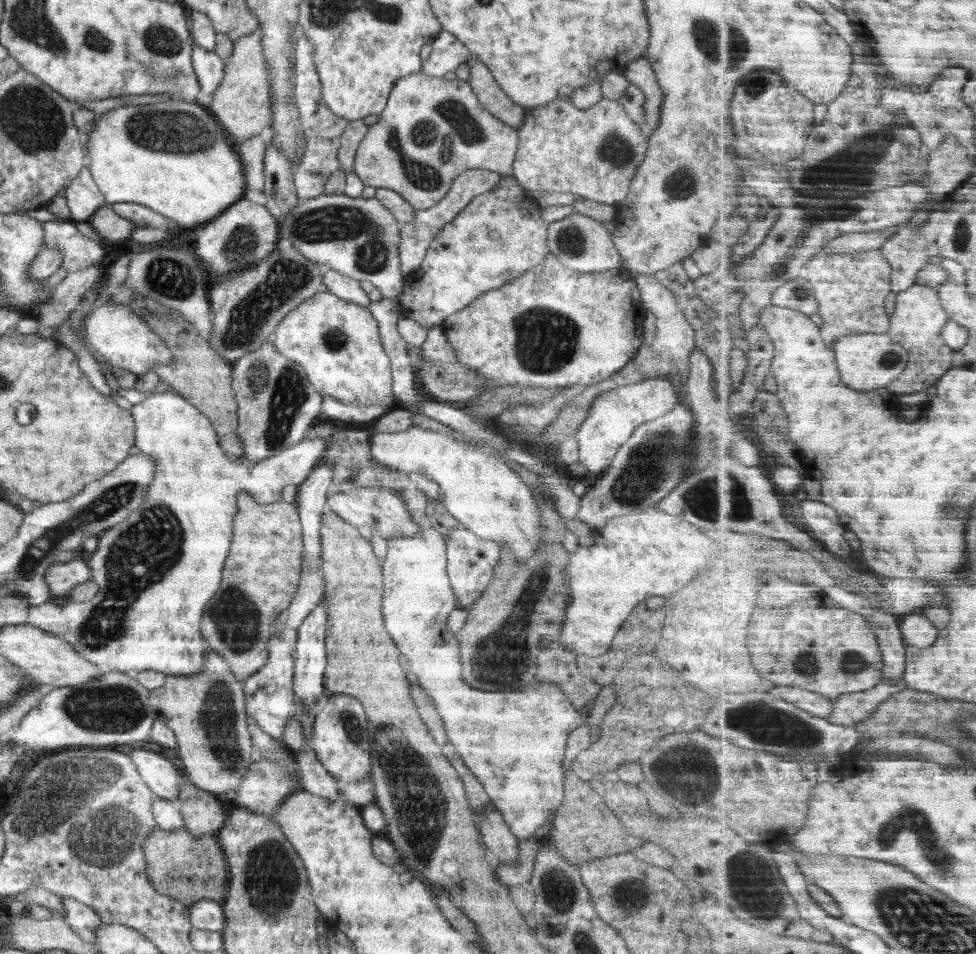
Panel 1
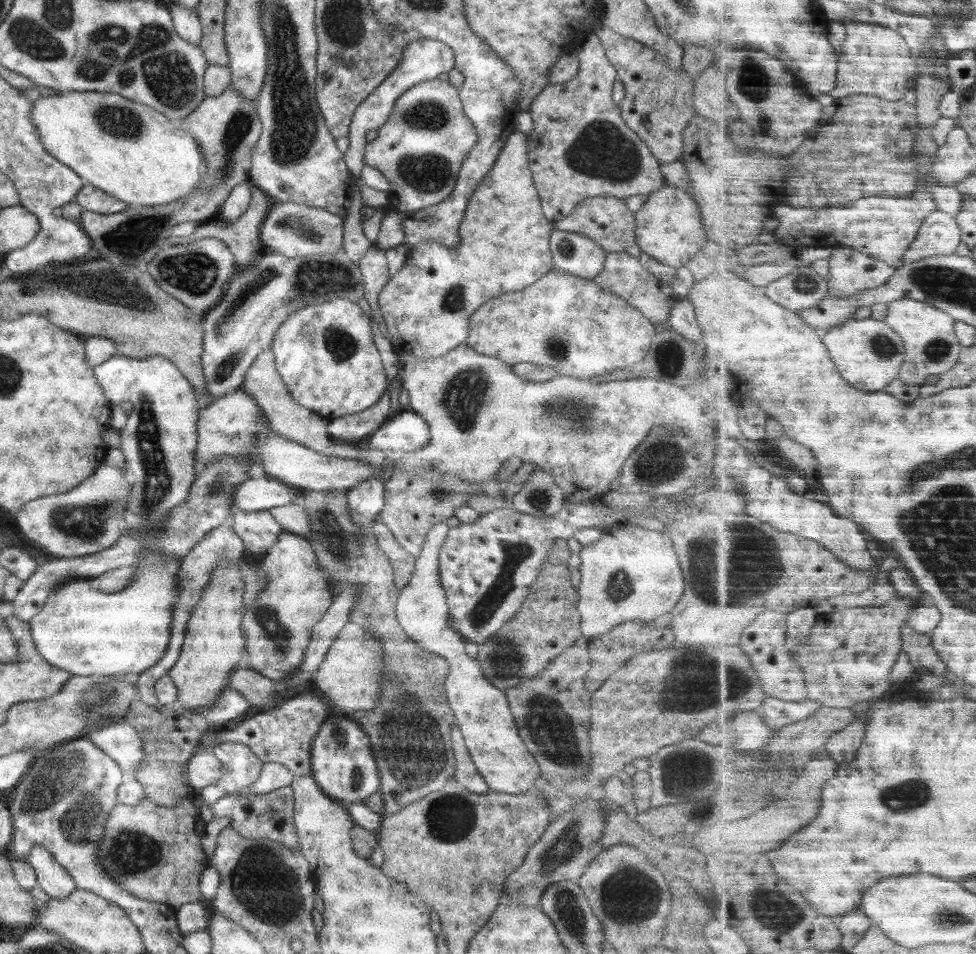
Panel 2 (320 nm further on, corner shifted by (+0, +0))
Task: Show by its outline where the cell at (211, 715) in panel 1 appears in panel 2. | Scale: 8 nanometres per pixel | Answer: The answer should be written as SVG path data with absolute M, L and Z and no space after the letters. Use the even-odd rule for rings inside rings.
M226 561L217 566L211 579L205 584L200 602L192 610L180 658L167 674L176 685L182 706L180 710L185 713L215 703L217 696L229 687L227 684L230 673L247 667L242 662L245 640L242 639L240 622L246 607L242 602L245 584L240 566Z

